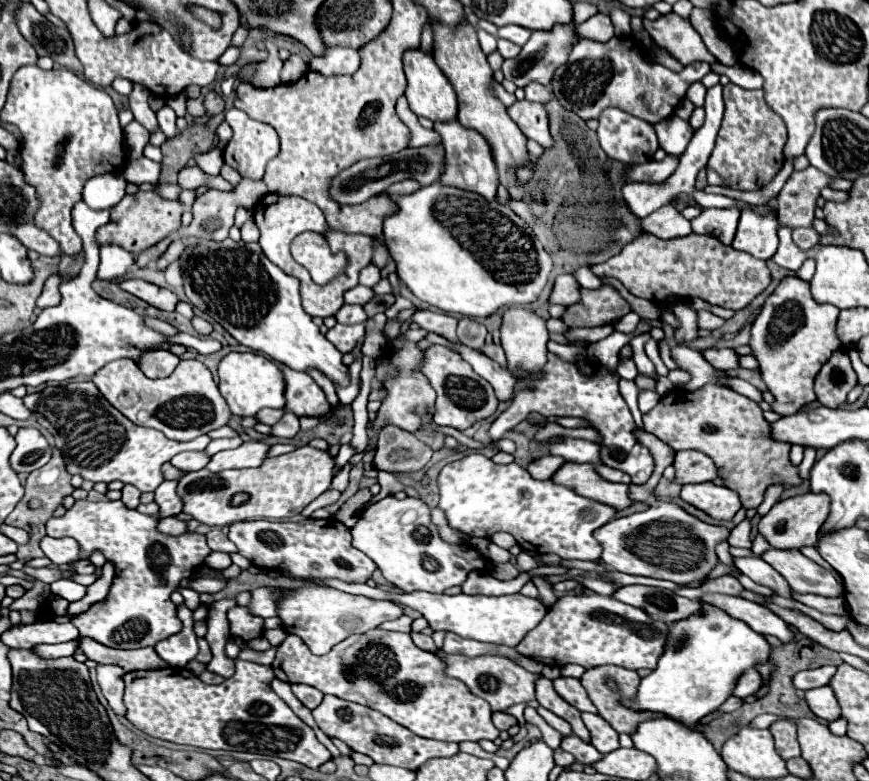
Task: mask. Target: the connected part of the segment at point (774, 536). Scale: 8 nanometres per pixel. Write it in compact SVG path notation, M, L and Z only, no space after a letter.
M809 491L803 495L783 499L783 501L775 503L767 515L761 517L759 533L775 549L799 549L803 545L815 545L817 531L823 525L823 521L827 519L827 509L829 509L829 499L823 493Z

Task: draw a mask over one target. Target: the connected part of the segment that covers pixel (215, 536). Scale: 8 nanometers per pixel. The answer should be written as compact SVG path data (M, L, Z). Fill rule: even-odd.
M211 529L207 535L207 545L213 551L223 551L223 553L235 553L235 545L231 545L229 537L221 529Z

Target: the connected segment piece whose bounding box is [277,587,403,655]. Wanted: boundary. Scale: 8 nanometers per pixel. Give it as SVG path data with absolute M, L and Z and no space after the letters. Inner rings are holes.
M299 587L289 589L279 603L279 613L283 629L287 633L299 635L315 655L325 655L333 645L343 641L353 633L365 633L379 627L389 619L403 615L403 607L393 601L377 601L361 595L349 595L331 587Z

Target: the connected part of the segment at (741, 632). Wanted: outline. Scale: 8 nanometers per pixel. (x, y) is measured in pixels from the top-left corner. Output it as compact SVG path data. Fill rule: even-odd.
M701 603L701 607L701 615L691 615L669 625L659 665L651 675L641 679L639 693L635 701L631 701L631 709L659 711L671 719L693 725L727 701L743 671L753 669L763 663L763 659L771 657L769 641L747 627L747 623L731 619L727 613L719 611L719 607L711 607L707 603Z

